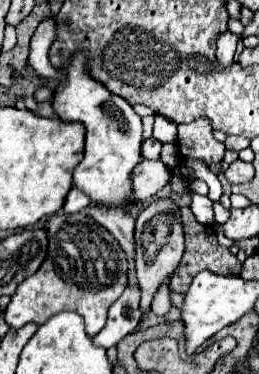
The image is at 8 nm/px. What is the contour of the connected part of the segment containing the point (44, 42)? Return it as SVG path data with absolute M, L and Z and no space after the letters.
M47 18L43 20L33 38L31 38L31 46L29 46L29 64L31 68L45 76L47 80L63 80L63 74L59 70L55 70L49 62L49 48L55 42L55 34L57 34L57 22L55 18Z

